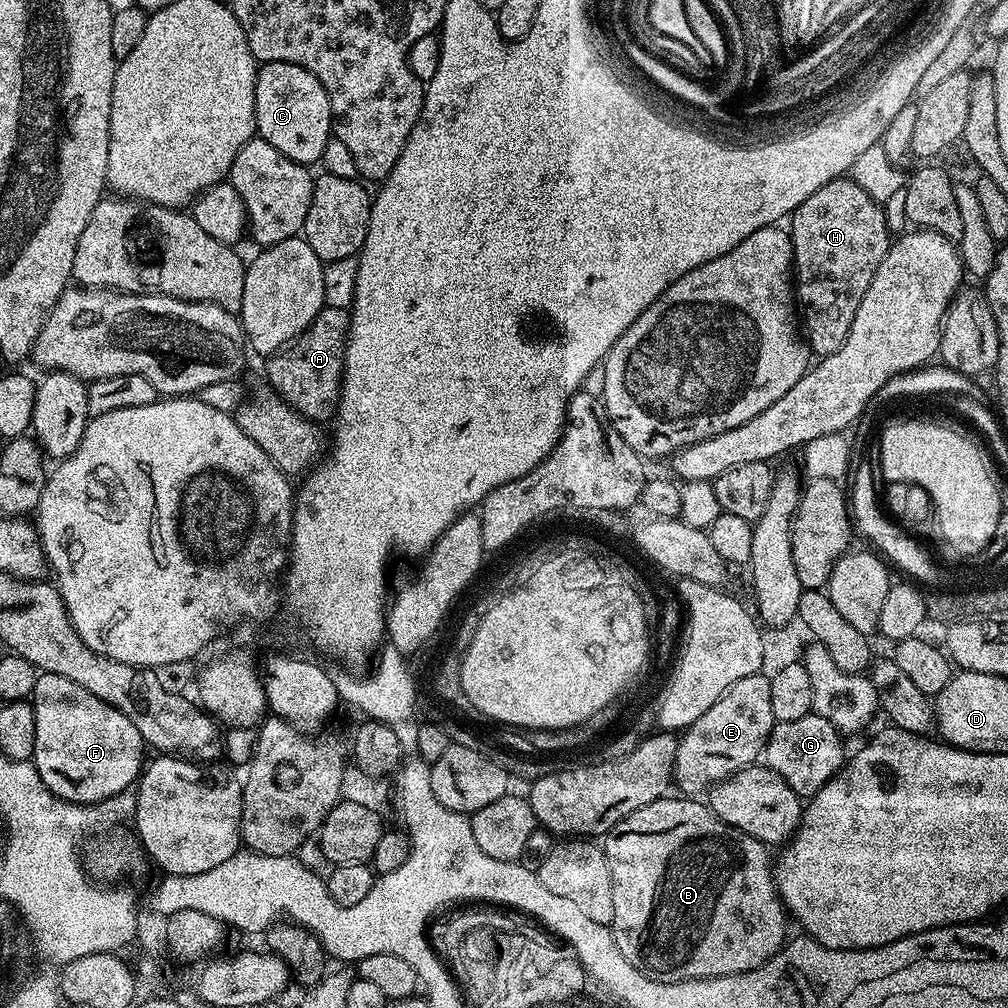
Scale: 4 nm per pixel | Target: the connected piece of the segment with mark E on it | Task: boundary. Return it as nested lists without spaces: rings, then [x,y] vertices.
[[[755,672],[750,678],[738,678],[698,722],[683,729],[672,771],[675,787],[680,787],[684,794],[704,794],[733,772],[755,765],[775,724],[777,720],[770,707],[769,677]]]

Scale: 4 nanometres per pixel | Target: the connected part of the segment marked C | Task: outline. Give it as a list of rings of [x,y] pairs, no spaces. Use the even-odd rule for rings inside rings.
[[[290,62],[261,63],[256,69],[256,130],[259,139],[305,166],[323,161],[326,142],[333,139],[330,98],[310,70]]]

